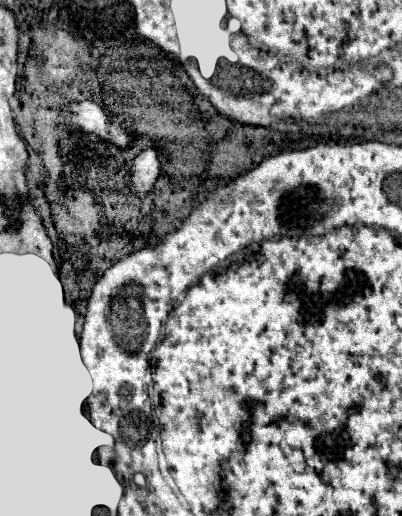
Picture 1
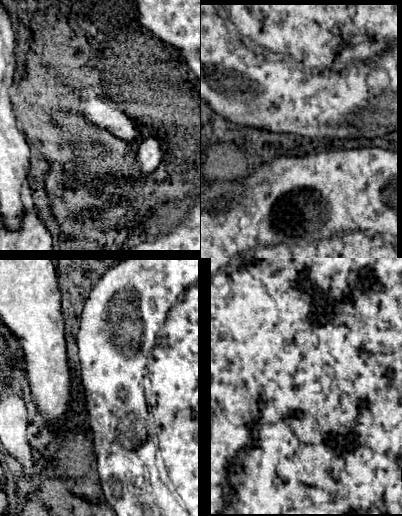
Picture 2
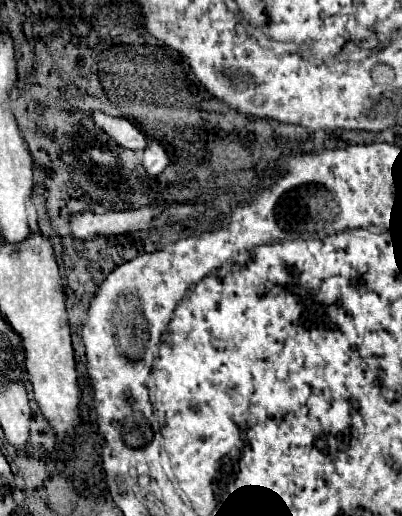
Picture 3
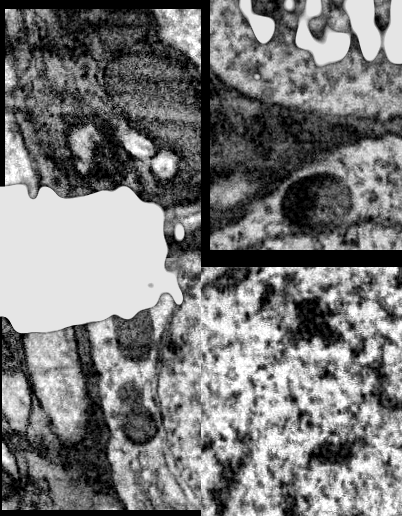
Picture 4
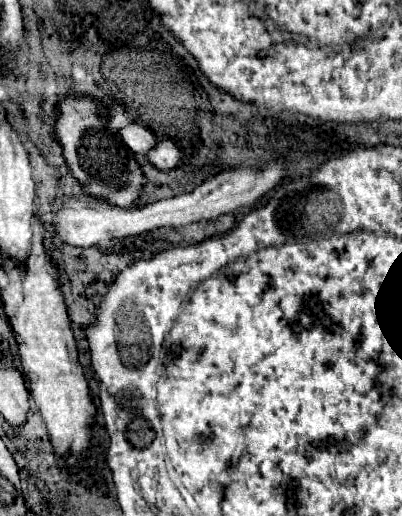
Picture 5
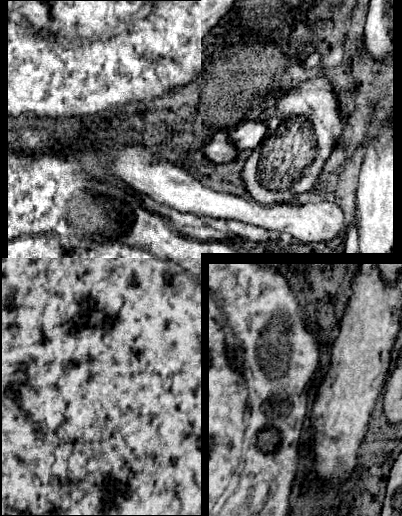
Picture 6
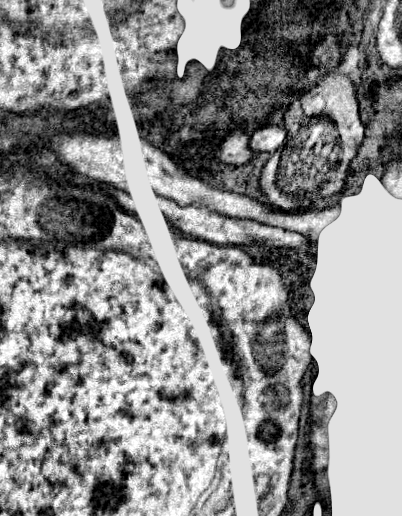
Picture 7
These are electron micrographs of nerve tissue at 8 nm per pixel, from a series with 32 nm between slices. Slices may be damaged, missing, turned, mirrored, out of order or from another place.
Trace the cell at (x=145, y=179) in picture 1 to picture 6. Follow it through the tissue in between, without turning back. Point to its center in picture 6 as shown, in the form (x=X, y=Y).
(x=217, y=149)

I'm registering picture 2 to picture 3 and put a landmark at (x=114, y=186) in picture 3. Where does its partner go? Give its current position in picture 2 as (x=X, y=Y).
(x=112, y=178)

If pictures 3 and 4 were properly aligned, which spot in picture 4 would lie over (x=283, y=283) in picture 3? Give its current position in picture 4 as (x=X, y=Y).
(x=283, y=292)

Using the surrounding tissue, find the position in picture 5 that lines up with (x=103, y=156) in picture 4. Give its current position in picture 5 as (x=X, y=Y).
(x=98, y=148)

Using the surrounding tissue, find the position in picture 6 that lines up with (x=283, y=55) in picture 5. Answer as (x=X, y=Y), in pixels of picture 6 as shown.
(x=126, y=56)

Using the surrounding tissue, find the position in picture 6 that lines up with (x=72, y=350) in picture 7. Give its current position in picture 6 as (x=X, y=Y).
(x=83, y=346)

